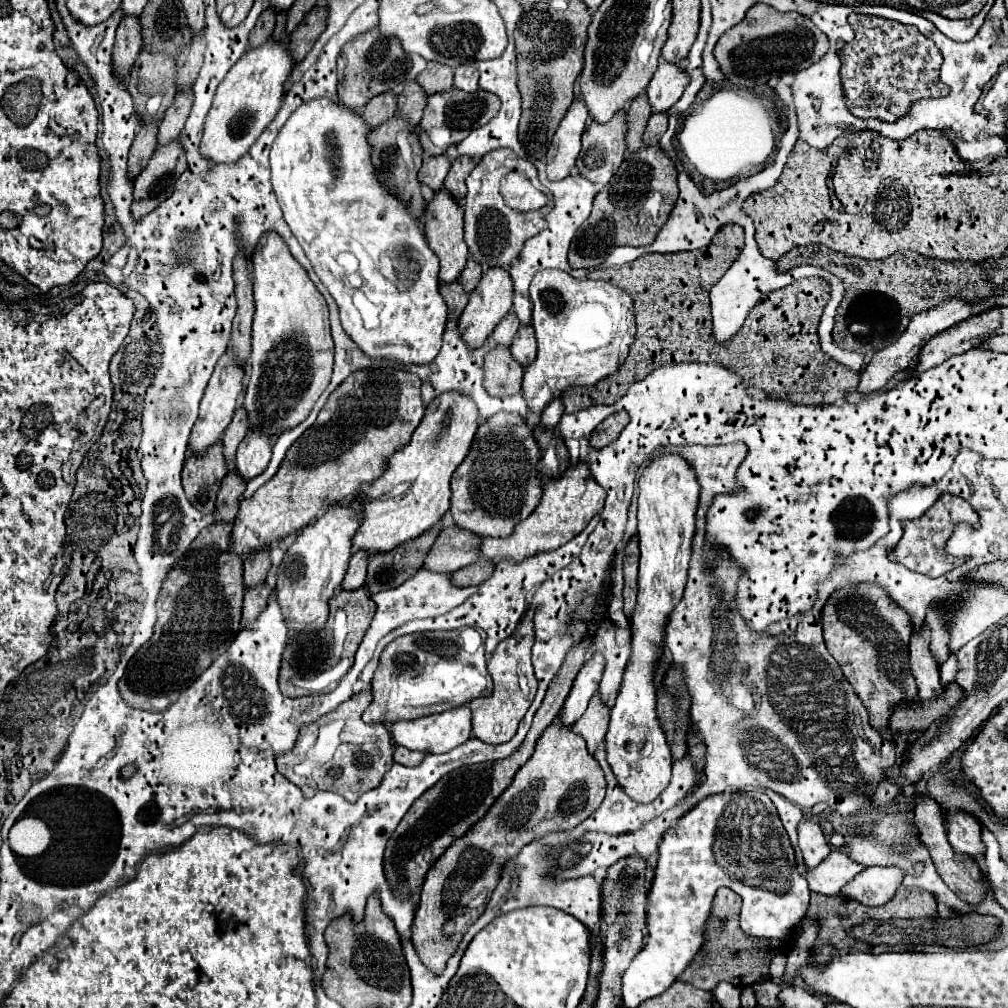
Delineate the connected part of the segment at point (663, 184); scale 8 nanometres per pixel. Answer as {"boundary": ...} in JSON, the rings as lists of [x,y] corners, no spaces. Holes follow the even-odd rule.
{"boundary":[[[641,147],[639,151],[633,151],[631,155],[625,157],[623,165],[617,169],[613,179],[595,195],[591,215],[581,223],[577,235],[571,241],[569,265],[573,269],[601,267],[607,255],[619,245],[639,247],[653,243],[659,229],[665,225],[677,201],[677,195],[679,195],[677,167],[673,159],[667,157],[667,153],[661,147]],[[653,191],[663,193],[663,205],[659,209],[657,221],[653,221],[651,215],[643,211],[643,203]]]}

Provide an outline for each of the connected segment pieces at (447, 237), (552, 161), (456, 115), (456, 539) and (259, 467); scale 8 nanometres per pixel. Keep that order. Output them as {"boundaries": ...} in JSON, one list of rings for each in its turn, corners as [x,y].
{"boundaries":[[[[447,189],[435,191],[433,199],[425,207],[423,223],[425,223],[425,233],[427,233],[427,239],[429,239],[429,247],[433,249],[433,253],[441,261],[441,271],[439,271],[441,283],[457,281],[457,277],[461,275],[461,271],[467,263],[467,257],[469,257],[467,245],[463,241],[463,209],[459,207],[457,199]]],[[[575,95],[573,103],[567,107],[555,135],[551,149],[547,151],[547,175],[551,181],[565,179],[575,167],[575,159],[581,151],[581,135],[587,125],[587,105],[581,95]]],[[[457,87],[449,91],[429,95],[429,103],[425,111],[447,111],[447,119],[451,119],[451,145],[461,143],[473,129],[489,123],[501,107],[501,101],[493,93],[483,89],[475,93],[465,93]]],[[[457,525],[443,529],[425,559],[425,569],[453,573],[481,559],[481,537]]],[[[249,431],[237,449],[237,471],[243,479],[253,479],[263,473],[271,461],[271,435],[263,431]]]]}

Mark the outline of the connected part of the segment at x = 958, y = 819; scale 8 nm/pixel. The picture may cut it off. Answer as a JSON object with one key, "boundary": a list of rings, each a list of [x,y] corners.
{"boundary":[[[955,811],[951,819],[945,821],[947,839],[955,853],[959,855],[985,855],[985,845],[981,841],[981,825],[979,821],[963,811]]]}

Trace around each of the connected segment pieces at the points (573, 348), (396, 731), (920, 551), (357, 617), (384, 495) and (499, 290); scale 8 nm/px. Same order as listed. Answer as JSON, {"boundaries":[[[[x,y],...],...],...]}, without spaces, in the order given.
{"boundaries":[[[[543,269],[539,271],[529,287],[533,303],[533,327],[537,333],[537,357],[527,365],[523,377],[523,397],[531,413],[541,413],[553,399],[561,397],[571,387],[595,385],[607,375],[615,373],[625,361],[629,345],[635,339],[635,315],[633,299],[607,281],[575,279],[565,271]]],[[[463,705],[437,715],[427,715],[411,721],[395,721],[391,723],[391,735],[397,745],[407,749],[417,749],[423,753],[447,753],[471,737],[471,711],[467,705]]],[[[943,493],[939,495],[937,503],[933,503],[933,507],[929,507],[929,511],[925,511],[919,519],[913,521],[905,521],[903,523],[903,537],[899,539],[899,543],[887,553],[887,557],[895,563],[905,565],[911,571],[929,575],[929,577],[941,577],[947,571],[951,571],[953,567],[961,565],[965,559],[963,557],[951,557],[945,553],[945,543],[949,541],[949,537],[953,535],[953,531],[957,529],[959,523],[969,525],[971,529],[979,529],[979,517],[977,511],[963,499]]],[[[361,587],[355,591],[339,591],[337,595],[331,597],[329,605],[331,605],[331,609],[343,609],[347,613],[349,633],[345,639],[343,657],[353,661],[353,655],[355,655],[355,651],[357,651],[357,647],[359,647],[359,643],[375,615],[375,603],[369,597],[369,593],[365,591],[365,587]]],[[[457,391],[441,393],[427,405],[425,417],[411,435],[411,441],[389,459],[385,475],[373,481],[367,491],[361,491],[365,509],[361,529],[353,537],[353,551],[391,551],[425,533],[445,515],[451,499],[449,479],[465,457],[465,451],[469,451],[469,443],[477,431],[477,415],[477,405]]],[[[489,267],[483,273],[477,287],[473,289],[467,307],[459,317],[459,327],[461,333],[465,335],[465,341],[473,343],[473,347],[479,347],[491,335],[493,327],[501,321],[501,317],[511,309],[511,303],[513,303],[513,281],[509,271],[505,267]]]]}

